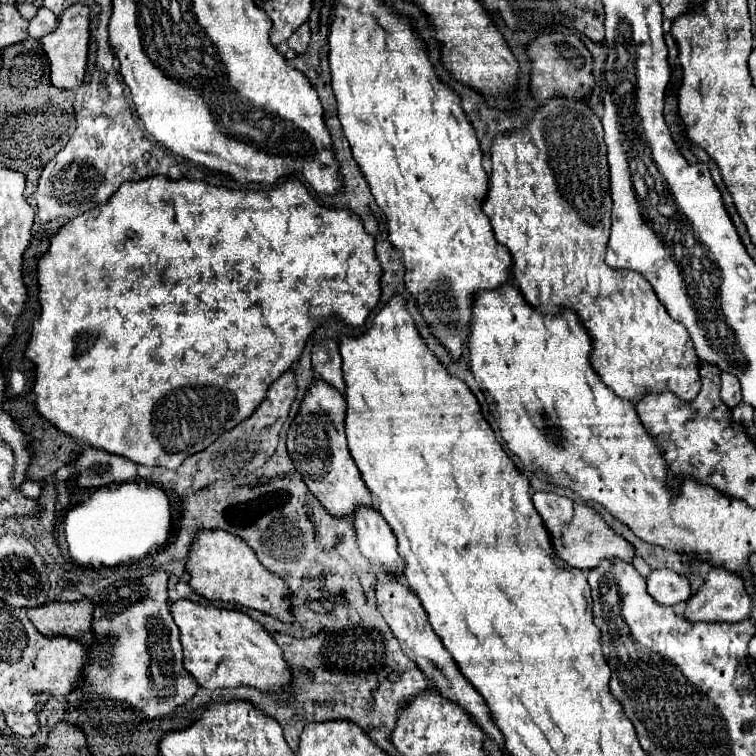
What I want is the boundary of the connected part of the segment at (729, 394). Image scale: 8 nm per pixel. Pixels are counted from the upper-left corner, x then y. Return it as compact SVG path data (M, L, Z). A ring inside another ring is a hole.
M727 372L721 374L721 400L729 408L735 408L739 402L743 402L741 386L737 384L737 378L733 374L727 374Z

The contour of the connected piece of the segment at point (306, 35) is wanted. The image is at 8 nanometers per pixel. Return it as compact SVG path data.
M303 24L301 28L297 28L297 30L293 32L293 36L287 40L287 44L289 44L289 48L293 48L297 54L303 54L303 52L307 50L307 46L309 46L309 40L311 40L311 30L309 30L307 24Z

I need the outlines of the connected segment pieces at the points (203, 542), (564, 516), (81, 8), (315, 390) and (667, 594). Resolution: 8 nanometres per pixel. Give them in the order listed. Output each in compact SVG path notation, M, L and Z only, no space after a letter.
M201 530L197 540L191 546L187 572L191 574L191 588L201 594L207 600L221 600L231 602L243 608L259 610L263 614L269 614L277 618L283 624L293 624L295 618L291 614L291 604L287 602L291 598L291 588L273 572L269 572L251 552L251 548L245 546L243 540L237 536L223 532L223 530Z
M537 492L533 494L533 506L539 512L549 536L551 544L557 552L557 556L565 562L567 568L579 568L579 570L593 570L601 560L625 560L633 562L635 548L629 544L623 536L615 534L605 520L589 506L575 504L573 500L557 494L545 494Z
M73 4L59 16L57 30L41 38L41 46L51 64L51 84L55 88L73 90L83 84L87 70L87 54L89 54L89 20L91 20L89 6Z
M317 380L307 390L299 414L291 422L287 432L287 450L297 468L303 476L307 488L315 494L321 506L333 516L341 520L353 520L353 514L359 506L373 506L371 492L365 488L357 466L347 448L345 438L345 398L339 390L329 386L323 380Z
M653 570L651 576L647 578L647 590L659 604L667 606L691 598L689 578L673 570Z

